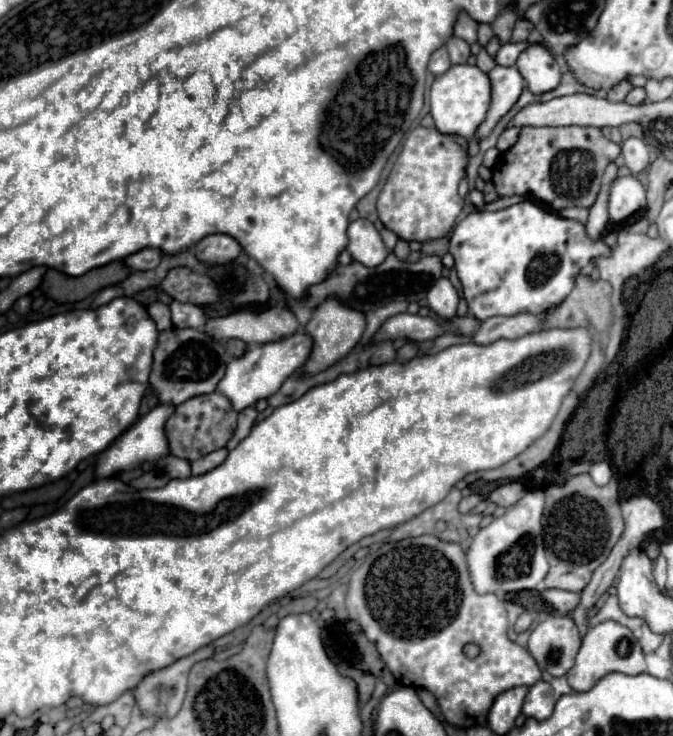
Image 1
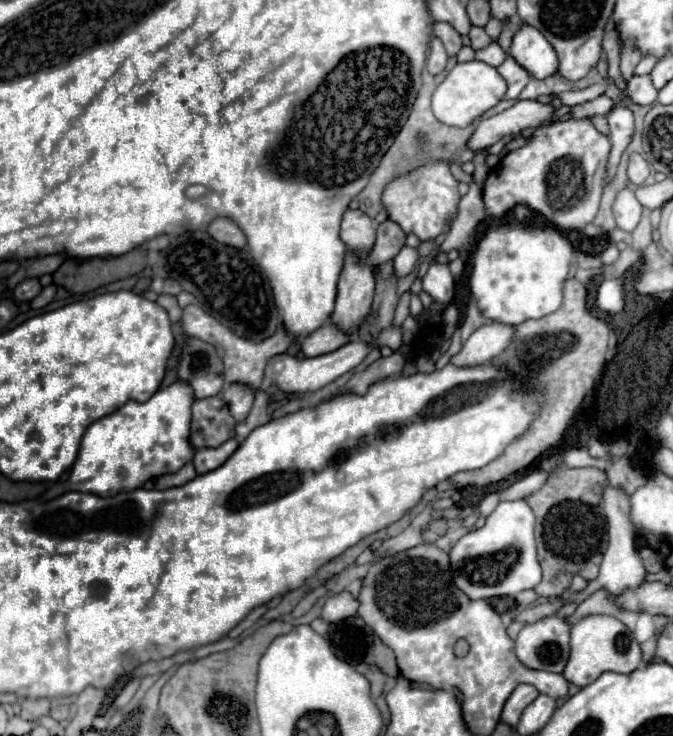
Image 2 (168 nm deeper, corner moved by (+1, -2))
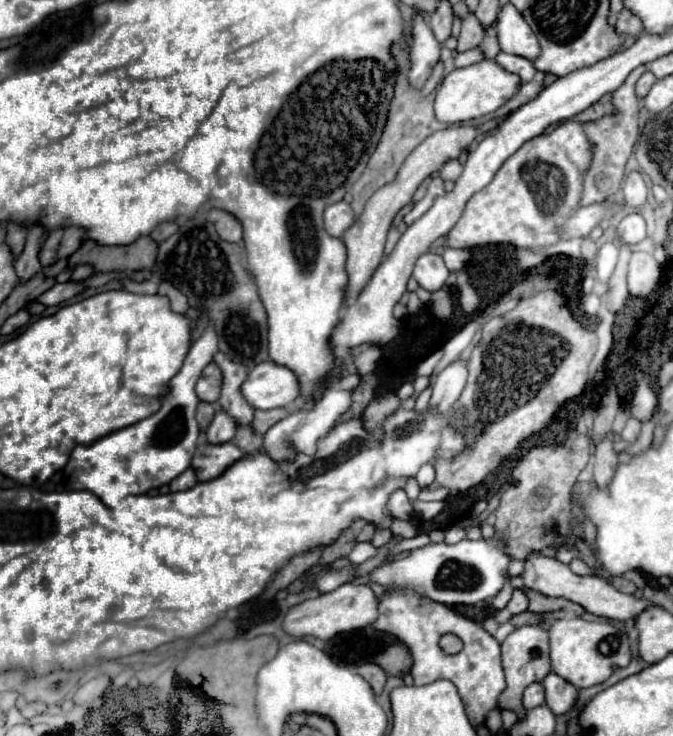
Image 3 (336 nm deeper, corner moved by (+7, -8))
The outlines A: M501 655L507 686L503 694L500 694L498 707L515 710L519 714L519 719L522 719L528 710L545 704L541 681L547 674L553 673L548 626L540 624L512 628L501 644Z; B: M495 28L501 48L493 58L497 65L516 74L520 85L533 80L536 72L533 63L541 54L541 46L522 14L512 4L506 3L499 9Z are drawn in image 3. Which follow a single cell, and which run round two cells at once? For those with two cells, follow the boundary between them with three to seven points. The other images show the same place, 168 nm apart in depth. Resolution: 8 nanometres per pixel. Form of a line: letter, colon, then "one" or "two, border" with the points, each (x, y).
A: two, border (540, 682), (534, 681), (531, 683), (521, 695), (521, 706), (526, 711)
B: two, border (501, 52), (504, 51), (525, 57), (532, 63)

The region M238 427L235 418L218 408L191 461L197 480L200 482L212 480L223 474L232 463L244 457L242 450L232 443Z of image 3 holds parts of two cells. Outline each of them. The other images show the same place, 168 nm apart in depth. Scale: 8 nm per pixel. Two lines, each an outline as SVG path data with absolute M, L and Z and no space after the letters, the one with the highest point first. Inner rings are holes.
M218 408L211 425L208 426L207 433L203 434L203 440L215 444L230 442L238 427L239 424L235 418L232 418L225 410Z
M202 439L197 445L191 467L196 473L197 480L205 482L223 474L232 463L244 455L232 441L215 444Z

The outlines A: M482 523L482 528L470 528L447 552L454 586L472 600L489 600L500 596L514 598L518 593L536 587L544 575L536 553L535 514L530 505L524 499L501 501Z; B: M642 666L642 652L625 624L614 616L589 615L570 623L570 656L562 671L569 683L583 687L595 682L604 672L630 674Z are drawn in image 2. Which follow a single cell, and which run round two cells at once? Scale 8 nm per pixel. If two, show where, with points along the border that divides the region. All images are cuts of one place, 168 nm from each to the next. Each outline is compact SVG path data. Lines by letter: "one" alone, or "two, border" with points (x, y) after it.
A: one
B: one

